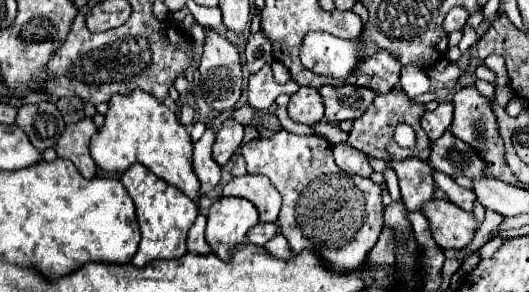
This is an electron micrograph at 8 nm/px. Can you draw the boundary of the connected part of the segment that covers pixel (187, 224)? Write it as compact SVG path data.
M133 164L127 172L123 172L121 182L135 202L137 222L141 230L139 250L131 258L131 264L145 266L151 260L181 258L187 252L187 232L197 218L197 204L187 198L179 188L173 188L165 180L157 178L143 164Z

